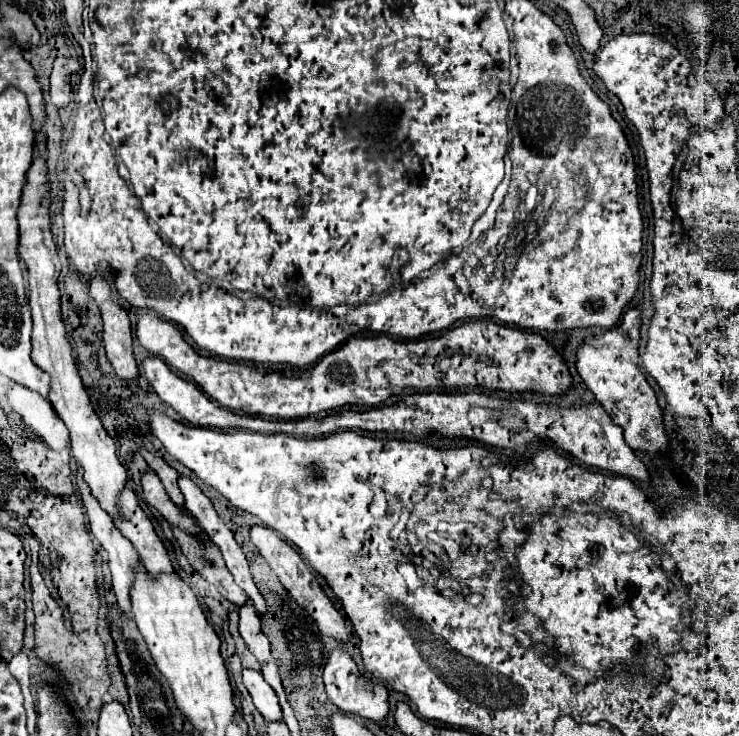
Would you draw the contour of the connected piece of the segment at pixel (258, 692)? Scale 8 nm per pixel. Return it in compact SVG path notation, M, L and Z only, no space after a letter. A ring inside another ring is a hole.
M244 668L242 676L244 676L244 686L248 688L248 692L252 696L252 702L258 708L258 712L266 720L282 720L282 710L280 710L280 704L278 704L278 696L266 684L262 672L252 670L252 668Z

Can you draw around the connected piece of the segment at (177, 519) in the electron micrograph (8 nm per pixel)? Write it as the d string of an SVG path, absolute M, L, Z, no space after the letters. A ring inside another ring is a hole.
M146 470L146 472L142 474L142 490L144 490L144 498L148 500L148 504L152 504L170 524L176 524L176 526L180 526L182 530L192 532L192 534L196 534L196 532L200 530L200 528L194 524L194 520L192 520L188 514L184 514L184 512L168 498L168 494L166 494L160 478L156 476L156 472Z

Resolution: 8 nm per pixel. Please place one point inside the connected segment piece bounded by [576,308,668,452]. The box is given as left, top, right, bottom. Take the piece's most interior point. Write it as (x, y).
(608, 363)

